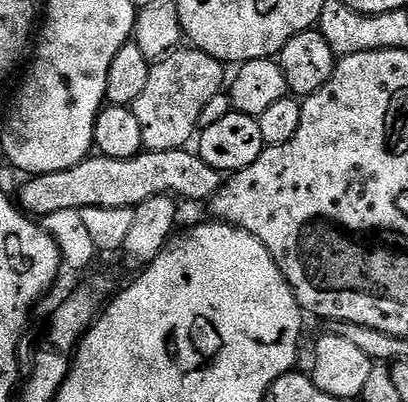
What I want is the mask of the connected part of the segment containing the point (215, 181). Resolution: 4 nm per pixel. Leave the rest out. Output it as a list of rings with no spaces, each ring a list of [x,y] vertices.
[[[190,149],[143,150],[141,155],[127,159],[94,153],[84,161],[72,165],[72,169],[27,178],[16,192],[16,203],[31,217],[58,215],[61,211],[79,213],[89,207],[114,210],[134,208],[144,201],[155,199],[157,195],[173,195],[179,200],[191,199],[198,203],[201,199],[213,199],[222,188],[223,182],[223,172],[212,169],[212,165],[208,165]]]

